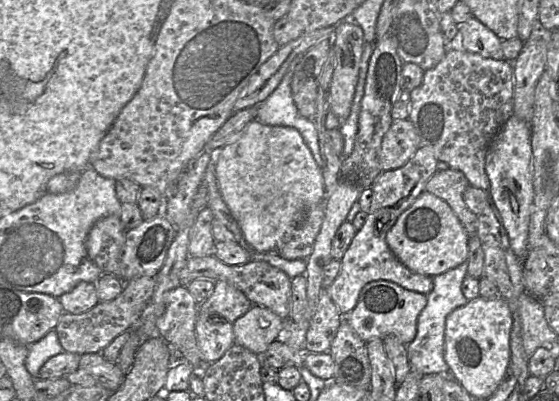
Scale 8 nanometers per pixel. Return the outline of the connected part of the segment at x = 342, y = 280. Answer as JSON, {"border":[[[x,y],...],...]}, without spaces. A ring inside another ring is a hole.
{"border":[[[419,147],[413,157],[398,169],[383,171],[371,185],[373,200],[366,222],[357,231],[341,261],[341,268],[327,291],[343,317],[357,305],[362,288],[372,281],[387,280],[401,287],[428,295],[433,289],[433,277],[407,268],[390,250],[386,235],[399,216],[425,191],[428,180],[438,171],[438,159],[430,147]]]}

